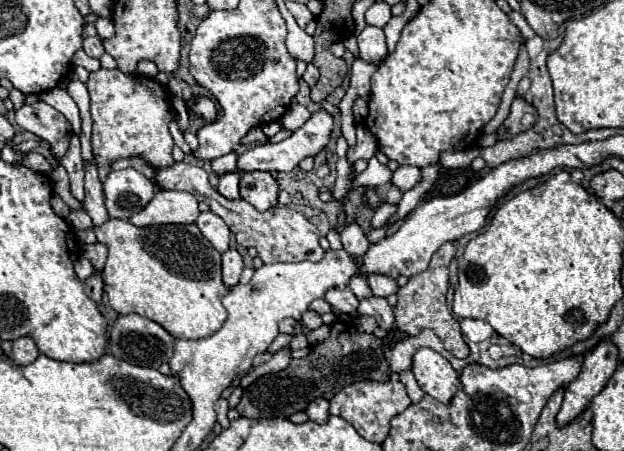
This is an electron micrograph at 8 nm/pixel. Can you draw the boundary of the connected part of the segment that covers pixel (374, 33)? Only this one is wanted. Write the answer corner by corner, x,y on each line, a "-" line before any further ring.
365,26
361,34
357,36
359,52
361,58
367,62
379,62
387,56
387,44
385,44
385,34
381,28
375,26

